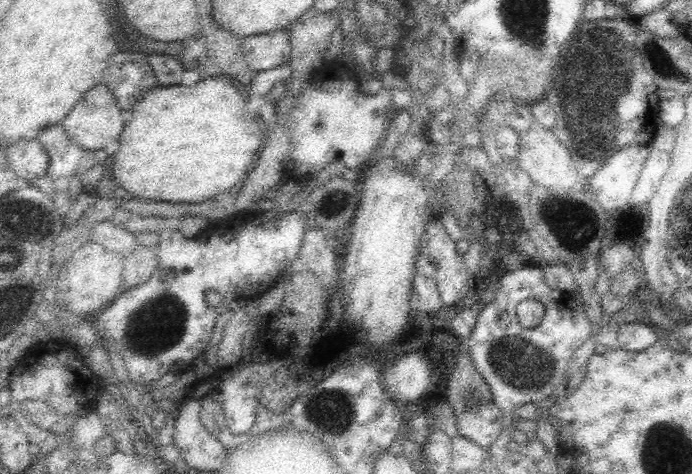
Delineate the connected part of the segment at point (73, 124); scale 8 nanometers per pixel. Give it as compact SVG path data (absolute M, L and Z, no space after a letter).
M103 82L98 84L98 86L94 86L82 100L78 100L78 104L74 104L74 110L60 124L70 141L78 144L80 148L93 151L98 150L98 148L104 149L104 146L112 138L120 136L126 122L122 120L122 110L118 106L118 100Z

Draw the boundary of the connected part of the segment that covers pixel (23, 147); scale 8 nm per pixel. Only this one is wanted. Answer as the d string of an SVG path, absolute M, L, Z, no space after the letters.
M37 138L17 140L4 149L4 155L17 177L27 182L42 176L49 165L49 154Z

